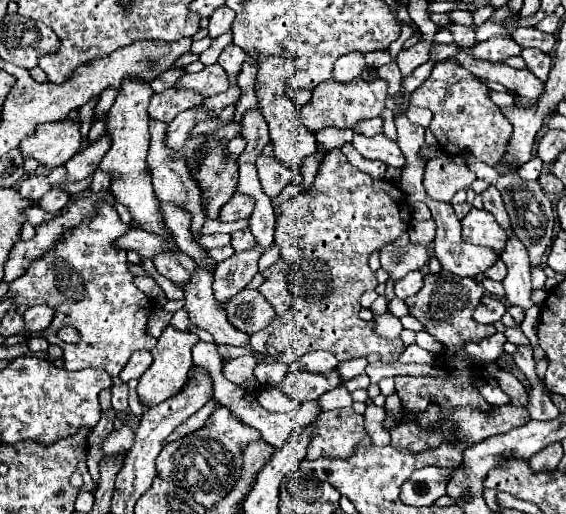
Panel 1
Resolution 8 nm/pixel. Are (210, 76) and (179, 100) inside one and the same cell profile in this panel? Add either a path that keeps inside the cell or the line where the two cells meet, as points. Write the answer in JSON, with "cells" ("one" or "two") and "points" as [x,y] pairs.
{"cells":"two","points":[[172,88],[178,90],[189,90],[190,92],[201,94],[203,96],[204,102]]}

